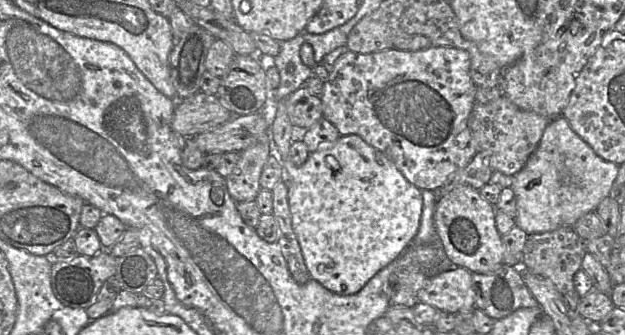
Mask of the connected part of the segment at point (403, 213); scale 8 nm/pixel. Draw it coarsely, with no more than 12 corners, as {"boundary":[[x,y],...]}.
{"boundary":[[355,134],[270,155],[311,278],[359,292],[414,240],[421,190]]}

